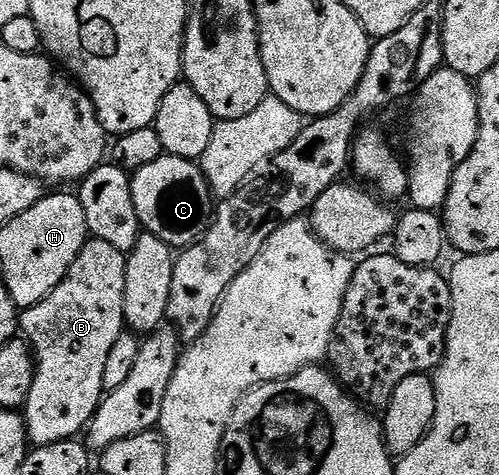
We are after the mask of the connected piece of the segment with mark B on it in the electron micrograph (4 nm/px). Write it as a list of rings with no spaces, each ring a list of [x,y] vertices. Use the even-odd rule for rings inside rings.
[[[89,237],[82,252],[70,264],[62,284],[50,292],[38,304],[21,309],[18,314],[18,330],[32,347],[32,357],[36,363],[34,384],[30,384],[30,396],[22,407],[24,427],[28,429],[28,441],[33,447],[58,444],[75,439],[76,434],[85,429],[96,415],[106,391],[102,375],[110,348],[114,348],[118,336],[125,333],[124,293],[126,292],[125,251],[106,244],[106,240]]]

